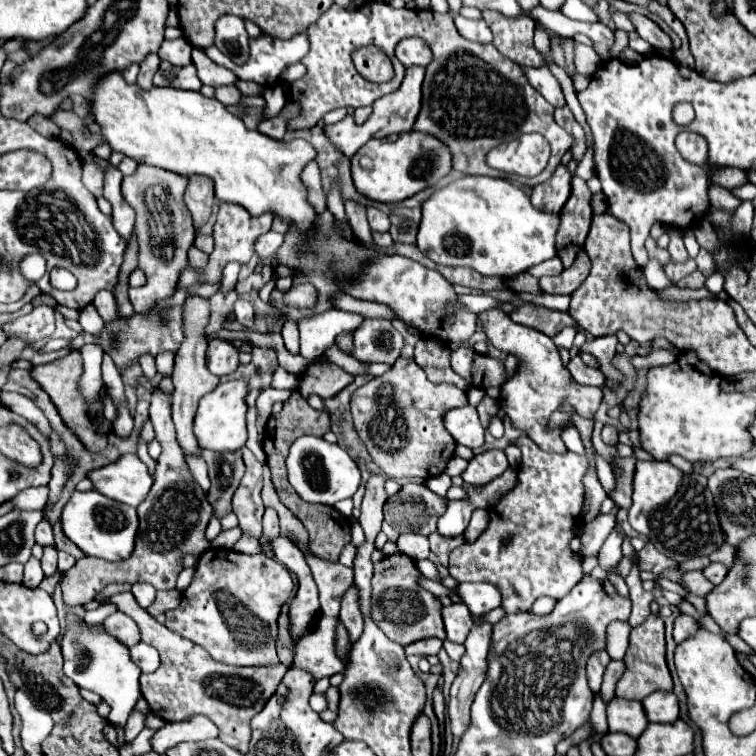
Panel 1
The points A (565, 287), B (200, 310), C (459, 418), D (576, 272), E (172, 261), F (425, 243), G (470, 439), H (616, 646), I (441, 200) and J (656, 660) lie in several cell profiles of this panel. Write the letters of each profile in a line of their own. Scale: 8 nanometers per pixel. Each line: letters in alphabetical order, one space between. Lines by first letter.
A D
B
C G
E
F I
H
J

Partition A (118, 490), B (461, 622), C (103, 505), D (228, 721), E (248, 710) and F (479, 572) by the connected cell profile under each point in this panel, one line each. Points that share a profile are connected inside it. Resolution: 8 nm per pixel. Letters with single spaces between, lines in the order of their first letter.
A
B
C
D E
F

